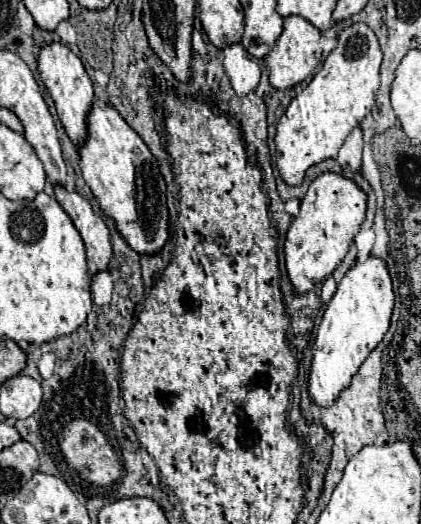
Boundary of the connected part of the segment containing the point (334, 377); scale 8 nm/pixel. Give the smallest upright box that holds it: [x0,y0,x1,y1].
[308,255,394,405]

